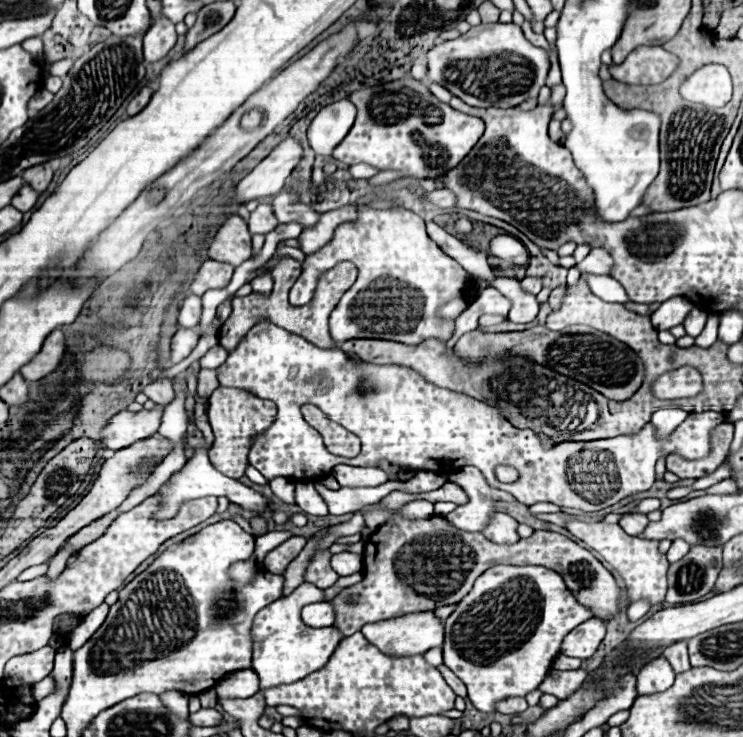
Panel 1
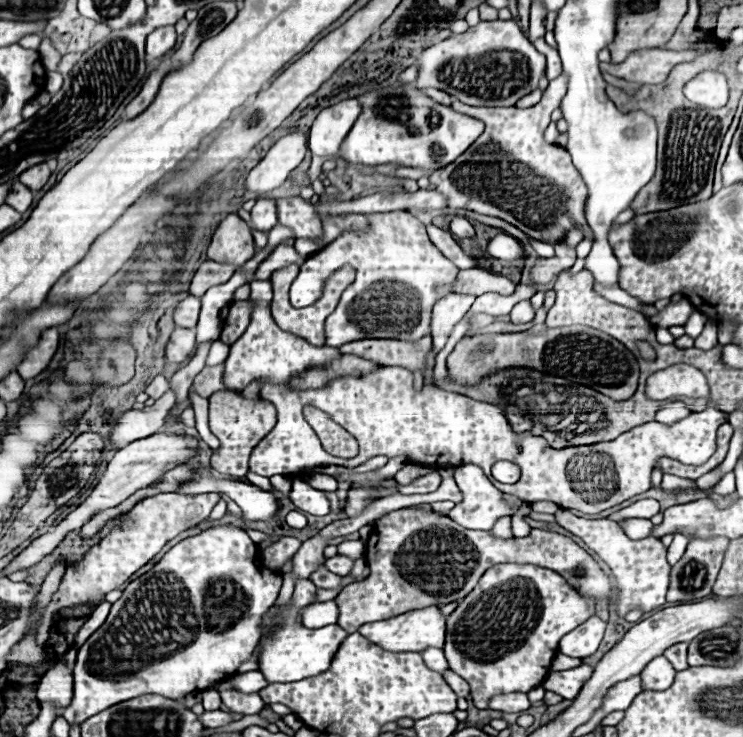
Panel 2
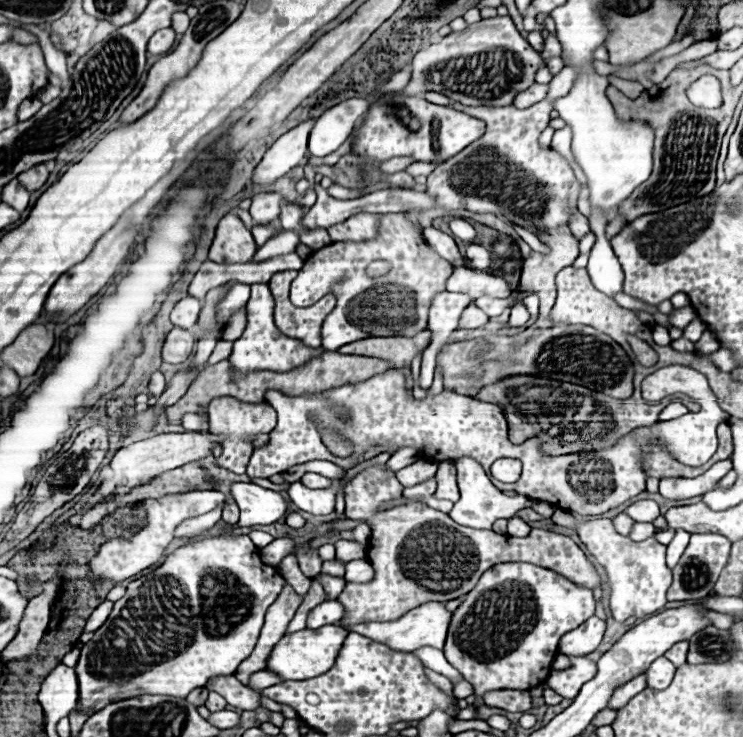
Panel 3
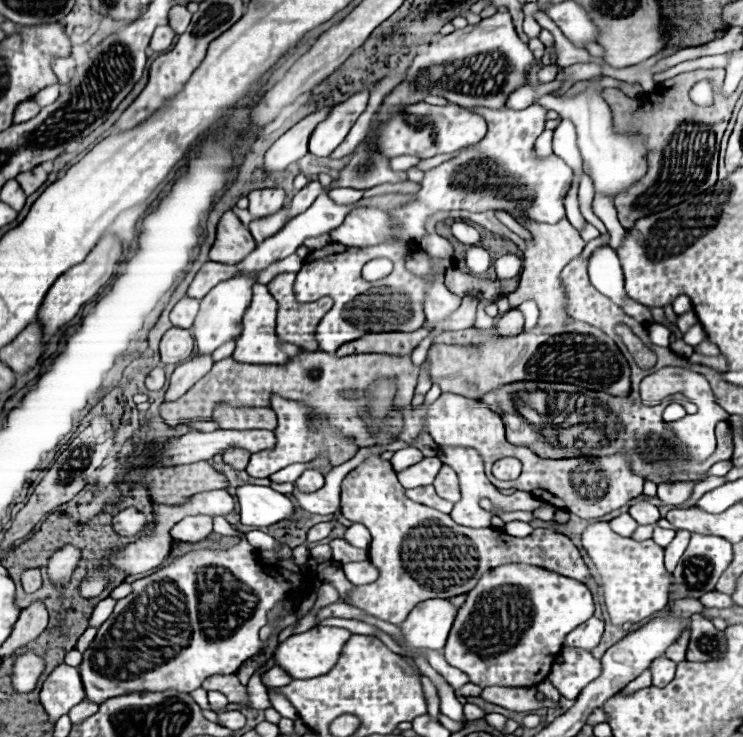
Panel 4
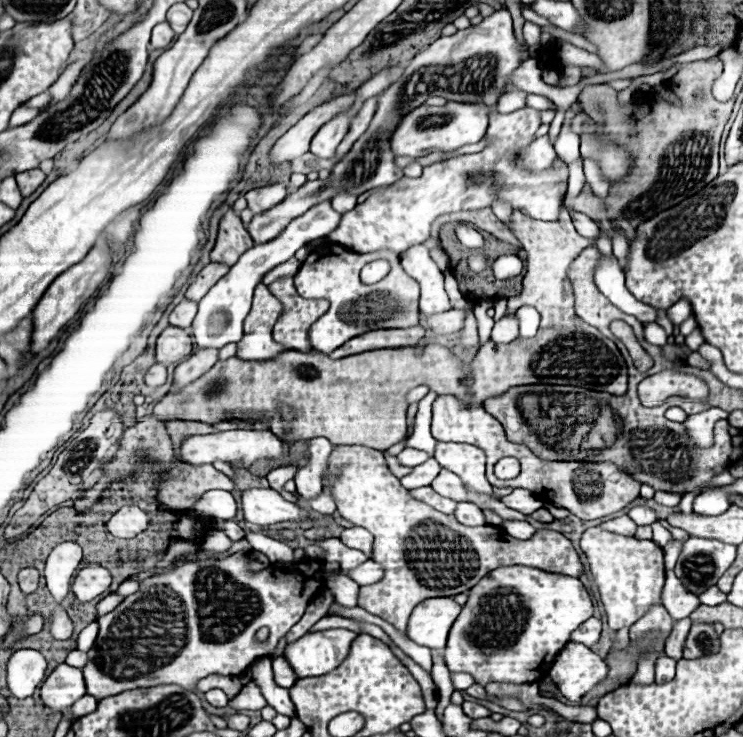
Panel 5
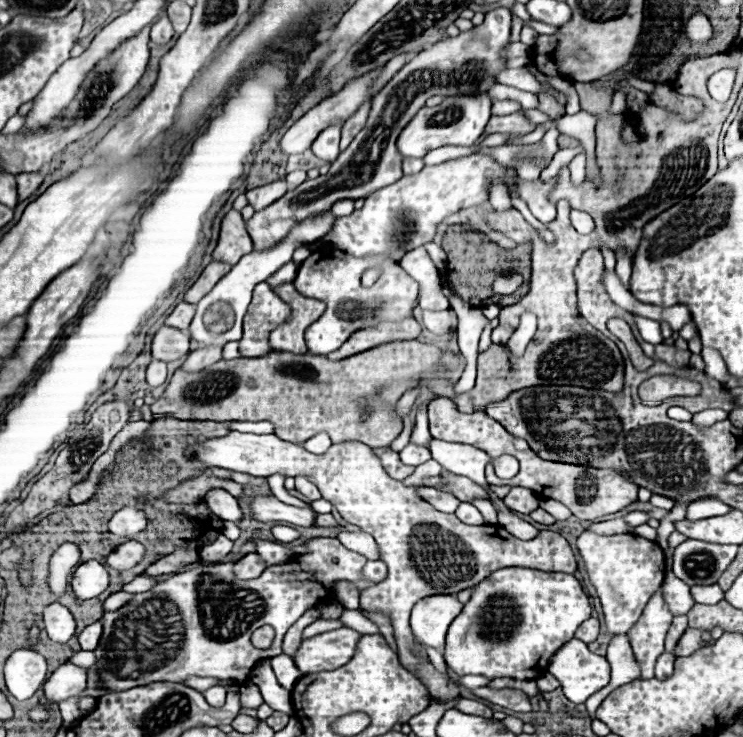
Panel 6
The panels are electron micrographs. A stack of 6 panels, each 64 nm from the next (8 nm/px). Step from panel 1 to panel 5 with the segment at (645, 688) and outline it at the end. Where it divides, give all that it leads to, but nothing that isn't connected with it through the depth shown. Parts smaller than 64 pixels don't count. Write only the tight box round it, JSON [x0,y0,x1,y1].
[656,656,676,684]

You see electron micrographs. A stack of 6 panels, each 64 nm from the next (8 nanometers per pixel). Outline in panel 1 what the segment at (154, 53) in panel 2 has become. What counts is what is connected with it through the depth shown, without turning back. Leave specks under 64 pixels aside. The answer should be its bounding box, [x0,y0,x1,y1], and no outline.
[144,12,176,64]

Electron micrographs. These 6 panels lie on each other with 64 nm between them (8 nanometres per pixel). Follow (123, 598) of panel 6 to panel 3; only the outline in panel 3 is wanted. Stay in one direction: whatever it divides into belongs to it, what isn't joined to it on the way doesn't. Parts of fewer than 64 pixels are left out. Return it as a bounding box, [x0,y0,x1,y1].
[84,600,112,634]

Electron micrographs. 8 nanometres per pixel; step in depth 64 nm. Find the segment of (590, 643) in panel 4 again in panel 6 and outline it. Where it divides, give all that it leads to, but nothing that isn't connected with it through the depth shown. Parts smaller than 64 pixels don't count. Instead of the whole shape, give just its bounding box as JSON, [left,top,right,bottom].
[574,618,600,644]

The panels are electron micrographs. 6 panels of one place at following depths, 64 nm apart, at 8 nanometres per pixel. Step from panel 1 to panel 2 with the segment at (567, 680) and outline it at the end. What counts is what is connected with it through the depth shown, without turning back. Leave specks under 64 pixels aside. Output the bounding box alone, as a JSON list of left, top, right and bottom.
[542,664,592,700]

